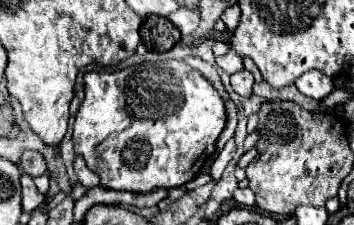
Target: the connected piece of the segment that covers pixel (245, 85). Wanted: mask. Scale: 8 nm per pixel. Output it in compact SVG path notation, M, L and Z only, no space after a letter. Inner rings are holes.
M240 70L240 72L236 72L236 74L230 76L230 84L232 84L232 88L234 88L236 94L250 96L252 94L254 78L252 78L252 74L248 70Z

